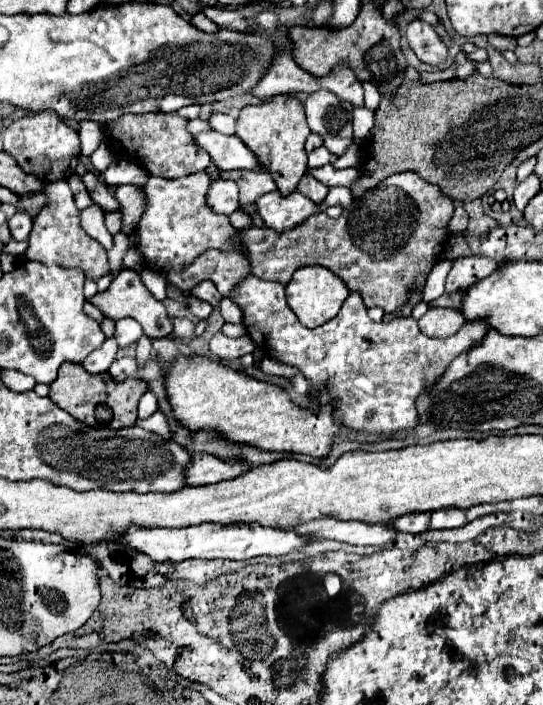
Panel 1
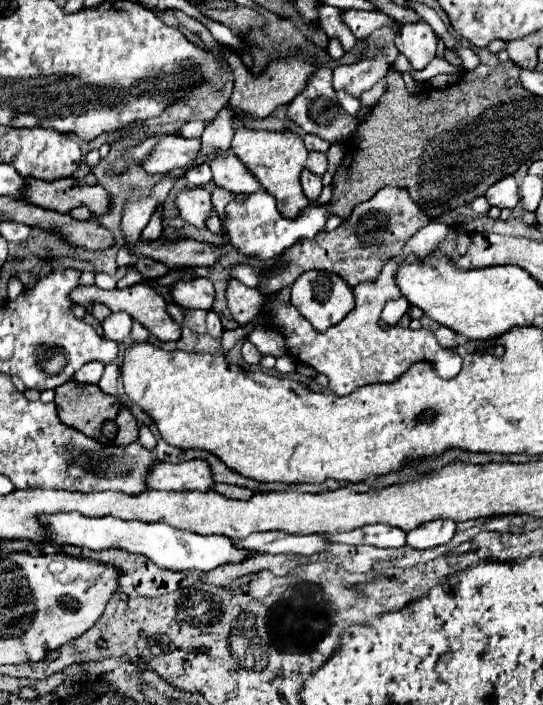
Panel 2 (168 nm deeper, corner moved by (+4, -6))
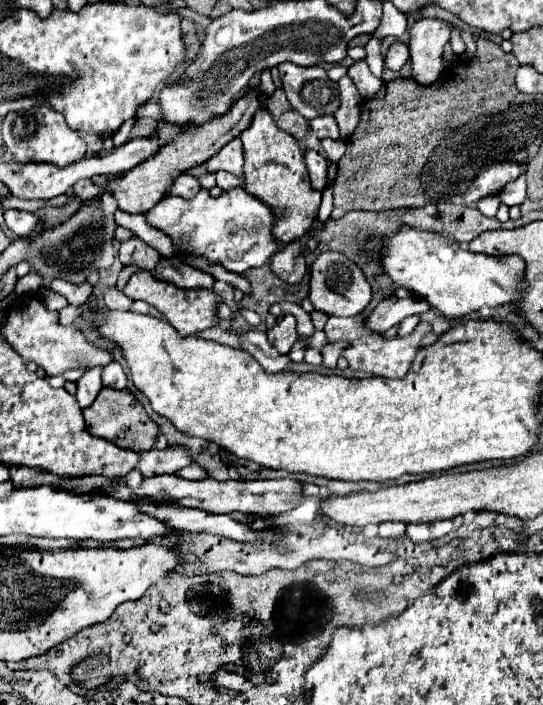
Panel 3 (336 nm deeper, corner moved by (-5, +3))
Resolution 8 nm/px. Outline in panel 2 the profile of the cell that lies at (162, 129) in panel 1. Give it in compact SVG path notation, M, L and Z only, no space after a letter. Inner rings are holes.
M202 164L198 168L190 168L184 172L184 178L190 186L204 186L212 180L212 172L210 172L210 166L208 164Z

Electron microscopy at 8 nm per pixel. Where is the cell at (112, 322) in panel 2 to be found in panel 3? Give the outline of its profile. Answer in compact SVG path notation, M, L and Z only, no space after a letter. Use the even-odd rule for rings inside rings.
M107 287L105 291L103 291L103 301L105 301L105 305L107 305L107 309L113 309L113 311L129 311L131 309L131 299L123 293L123 291L119 291L117 287Z

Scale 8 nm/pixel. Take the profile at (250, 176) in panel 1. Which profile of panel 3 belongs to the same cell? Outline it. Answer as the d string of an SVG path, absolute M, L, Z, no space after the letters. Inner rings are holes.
M235 137L231 139L227 145L223 145L221 151L217 151L213 157L207 159L207 163L203 163L207 167L207 171L229 171L233 175L243 173L243 147L241 147L241 139Z

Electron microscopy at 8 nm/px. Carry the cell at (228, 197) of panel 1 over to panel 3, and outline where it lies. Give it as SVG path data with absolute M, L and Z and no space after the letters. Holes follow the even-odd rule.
M181 173L175 181L173 181L173 185L171 185L171 189L169 189L169 195L179 195L179 197L185 197L185 199L191 199L191 197L195 197L195 193L199 191L199 181L193 177L193 175L189 175L189 173Z

